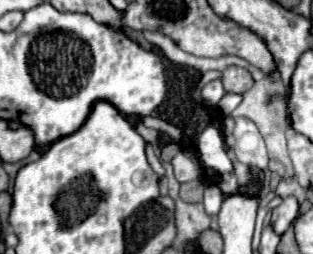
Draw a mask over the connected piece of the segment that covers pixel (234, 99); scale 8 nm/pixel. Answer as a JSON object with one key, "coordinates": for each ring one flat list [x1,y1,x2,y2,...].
{"coordinates":[[228,93,228,95,224,95,224,97,222,97,222,101,220,101,218,109,220,109,224,115,230,115,230,113,240,105,240,101,242,101,242,95]]}

